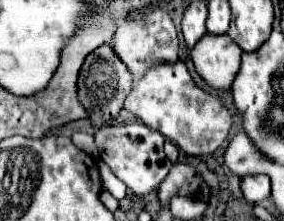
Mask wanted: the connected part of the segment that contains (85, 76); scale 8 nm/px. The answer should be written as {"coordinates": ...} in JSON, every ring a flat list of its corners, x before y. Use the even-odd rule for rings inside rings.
{"coordinates":[[109,43,97,47,93,53,87,55,81,73,79,73,79,99,89,111,89,119,93,121,95,127,101,127,109,119,115,119,119,111,123,109,123,101,127,93,131,91,133,77,123,61,119,61,117,53]]}

